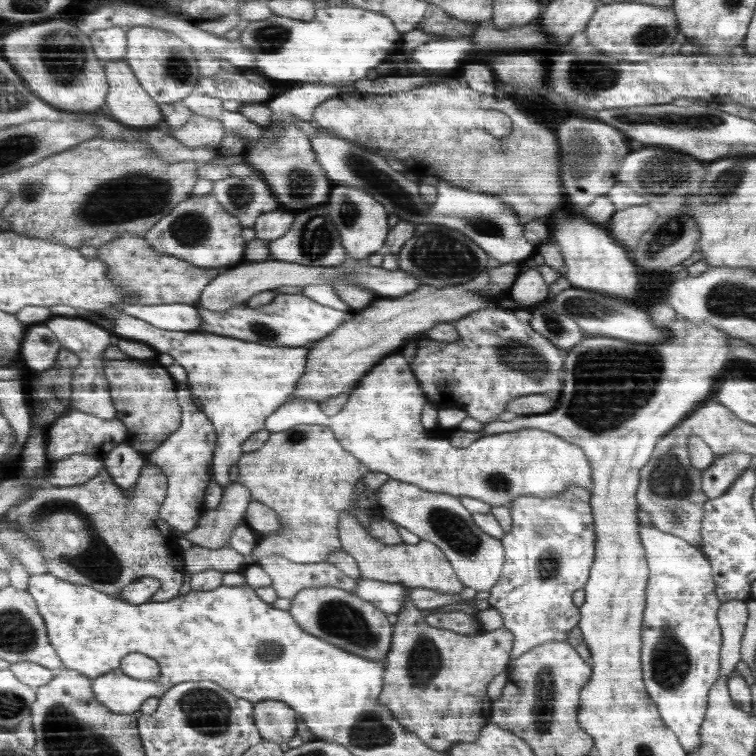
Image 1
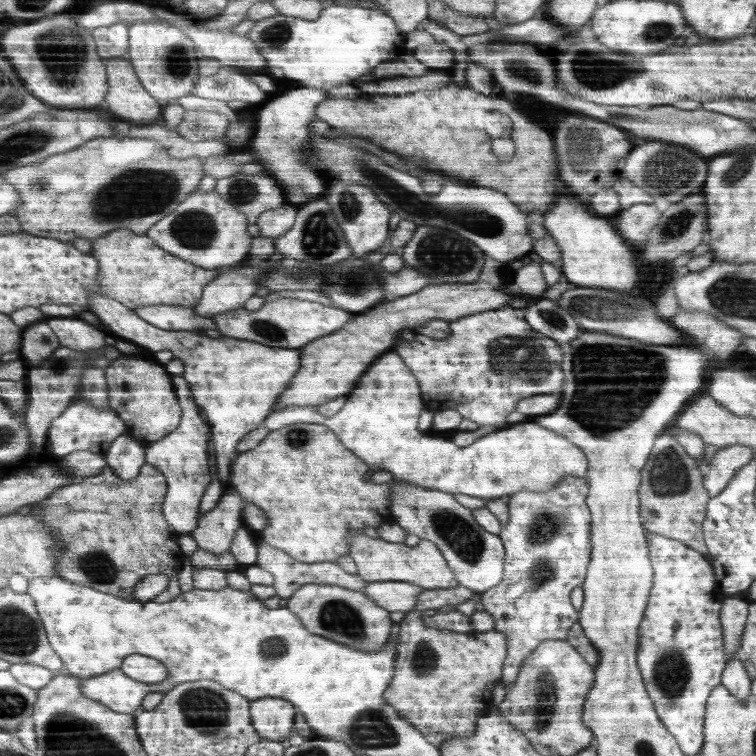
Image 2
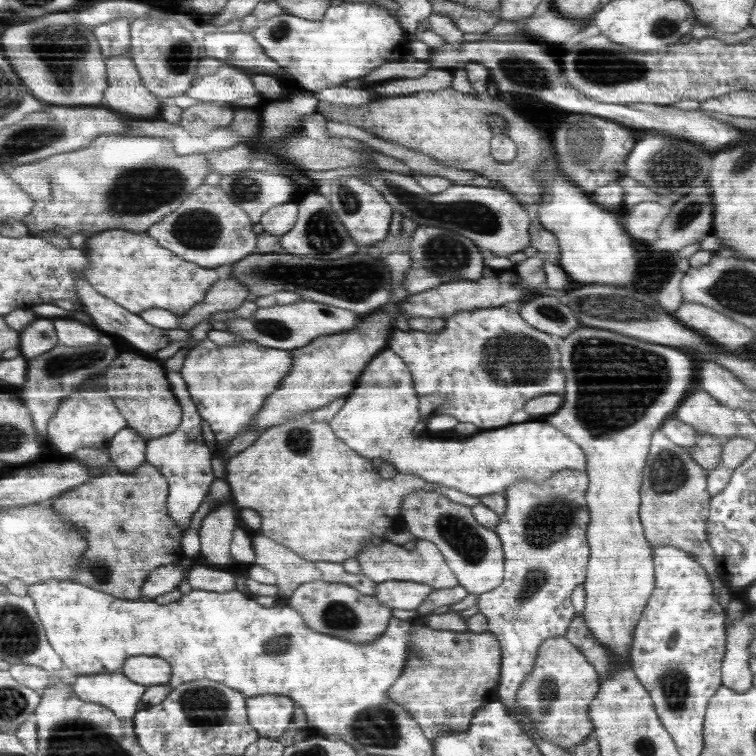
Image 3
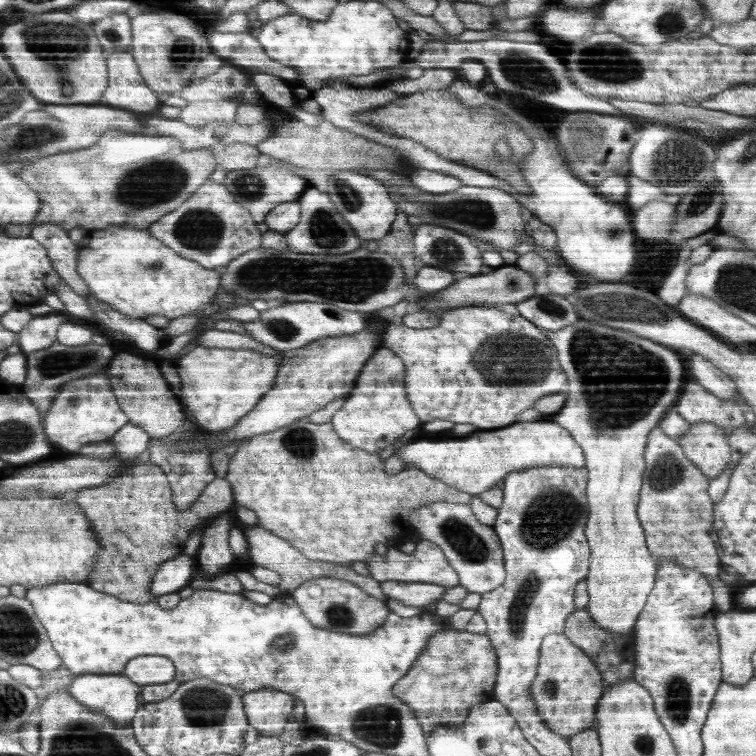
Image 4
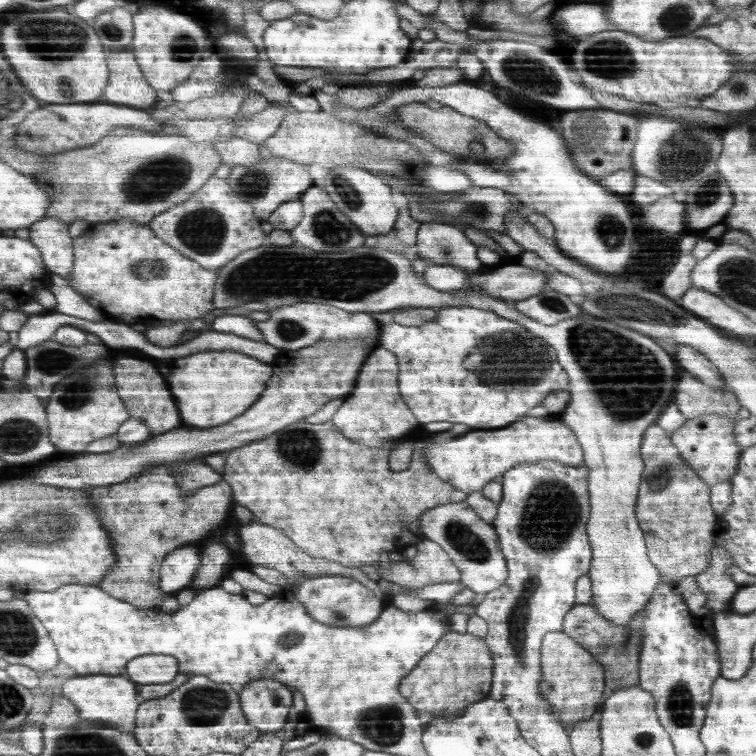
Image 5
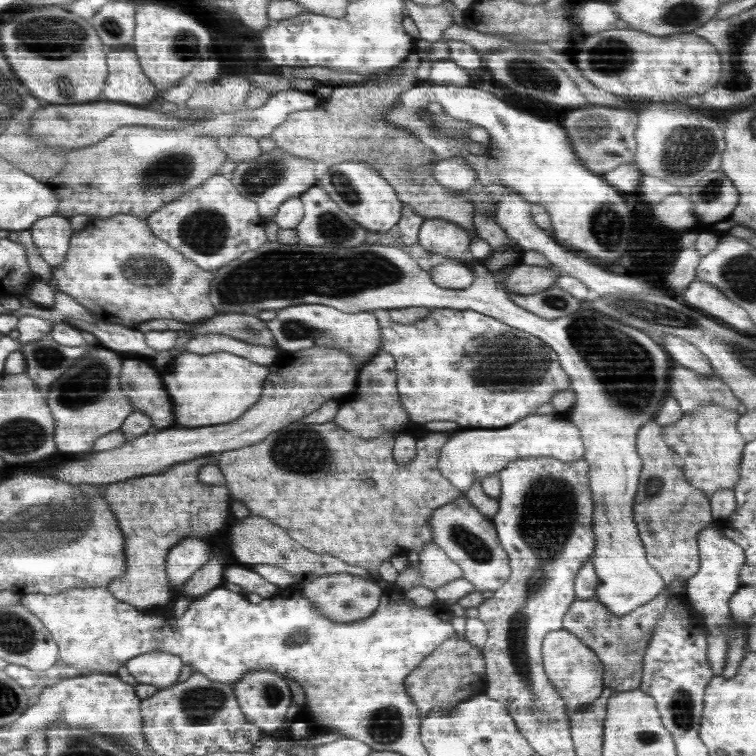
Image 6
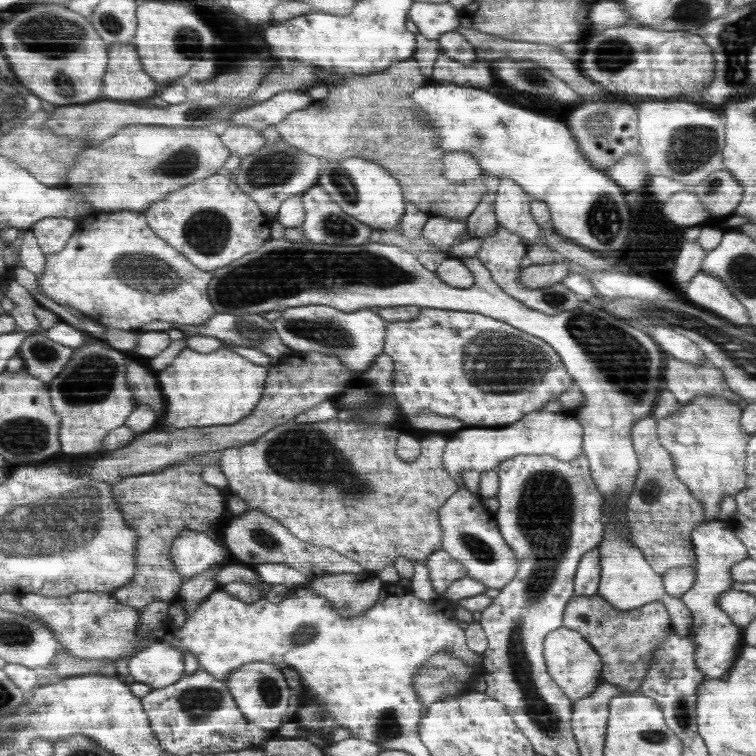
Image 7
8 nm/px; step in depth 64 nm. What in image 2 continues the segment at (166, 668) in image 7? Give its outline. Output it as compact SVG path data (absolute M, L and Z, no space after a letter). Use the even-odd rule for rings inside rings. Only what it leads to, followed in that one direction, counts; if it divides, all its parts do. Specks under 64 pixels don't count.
M131 654L126 657L122 661L120 670L134 681L152 685L156 685L156 683L160 683L168 677L166 667L162 661L143 654Z

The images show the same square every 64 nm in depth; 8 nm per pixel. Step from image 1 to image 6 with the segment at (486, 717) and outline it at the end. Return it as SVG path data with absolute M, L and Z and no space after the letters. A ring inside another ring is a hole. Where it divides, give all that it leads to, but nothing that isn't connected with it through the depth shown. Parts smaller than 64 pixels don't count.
M465 637L449 638L443 642L421 662L405 682L406 694L413 698L422 720L428 717L432 710L437 708L452 710L458 708L460 702L485 694L488 685L489 676L482 648L473 646L473 643L468 642Z

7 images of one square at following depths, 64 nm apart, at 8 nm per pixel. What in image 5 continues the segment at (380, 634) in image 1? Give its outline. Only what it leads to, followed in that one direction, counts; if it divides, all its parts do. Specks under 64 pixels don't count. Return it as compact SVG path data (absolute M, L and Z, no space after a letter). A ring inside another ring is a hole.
M322 575L302 581L294 590L296 598L318 622L335 627L361 629L381 616L385 601L378 598L372 589L356 579L340 575Z

